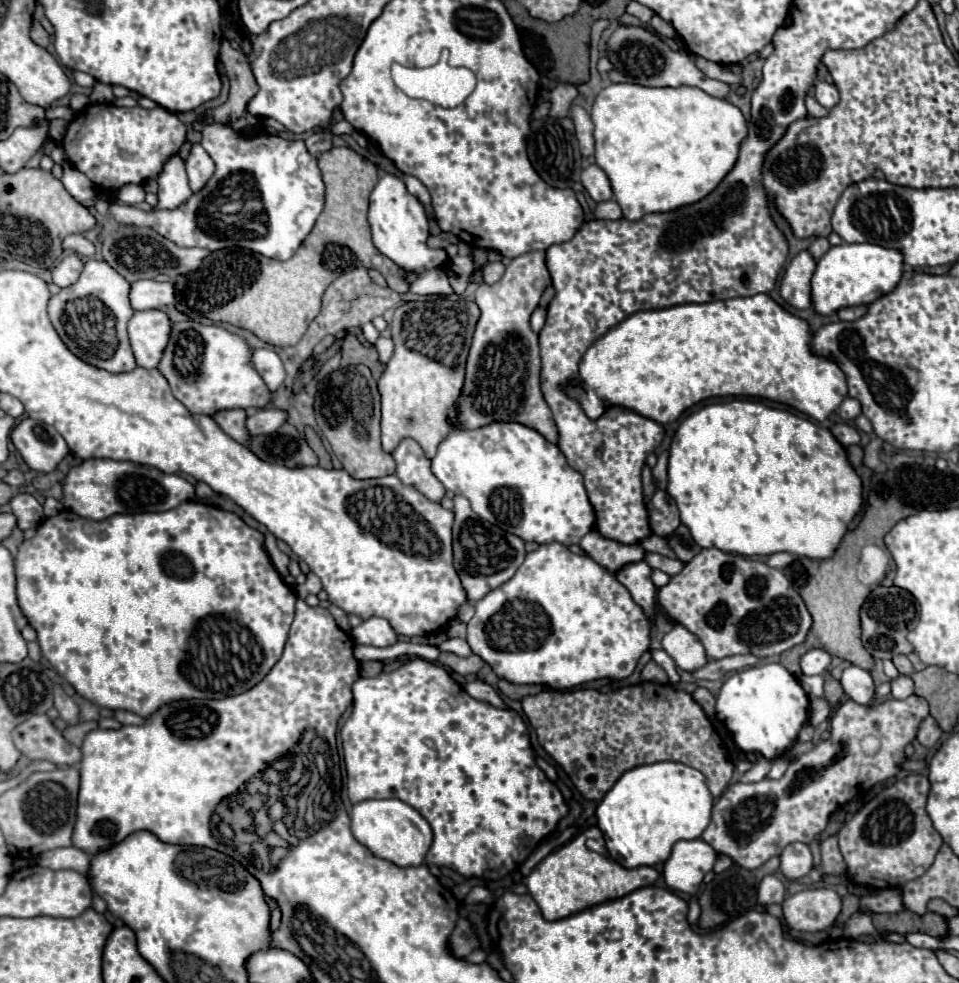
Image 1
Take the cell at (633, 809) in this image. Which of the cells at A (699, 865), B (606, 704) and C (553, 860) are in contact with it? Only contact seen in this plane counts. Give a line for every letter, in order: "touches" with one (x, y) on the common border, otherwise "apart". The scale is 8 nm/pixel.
A: touches (676, 842)
B: touches (662, 761)
C: touches (613, 858)

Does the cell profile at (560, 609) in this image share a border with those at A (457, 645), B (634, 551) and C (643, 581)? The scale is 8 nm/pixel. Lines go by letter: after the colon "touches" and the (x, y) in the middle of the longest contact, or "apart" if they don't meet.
A: touches (468, 645)
B: touches (600, 565)
C: touches (632, 597)

